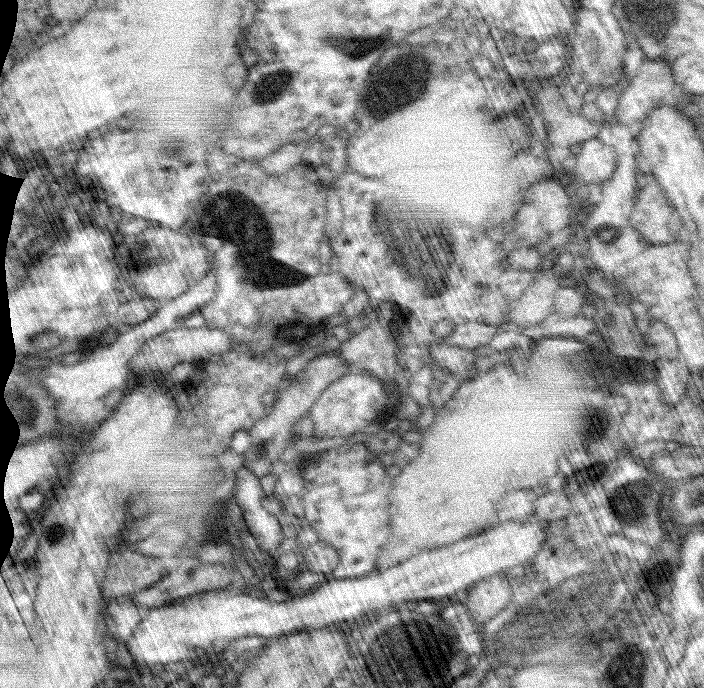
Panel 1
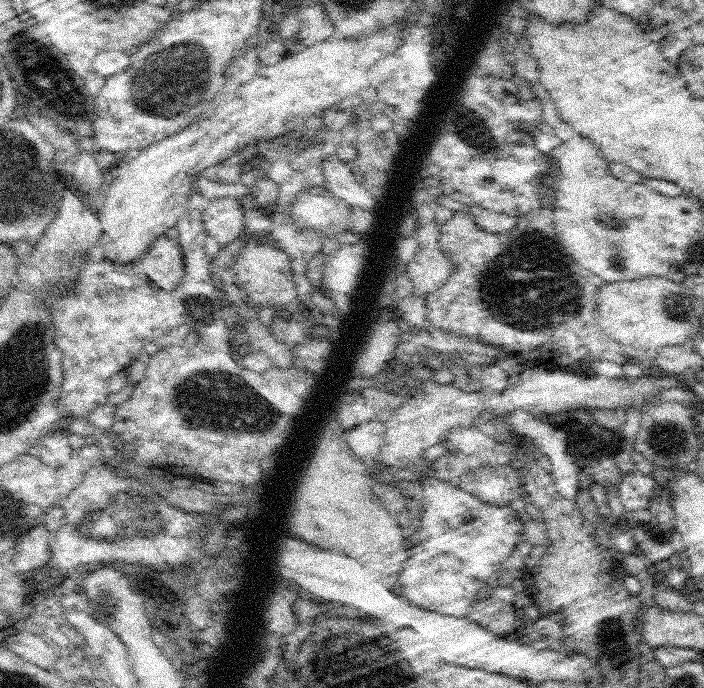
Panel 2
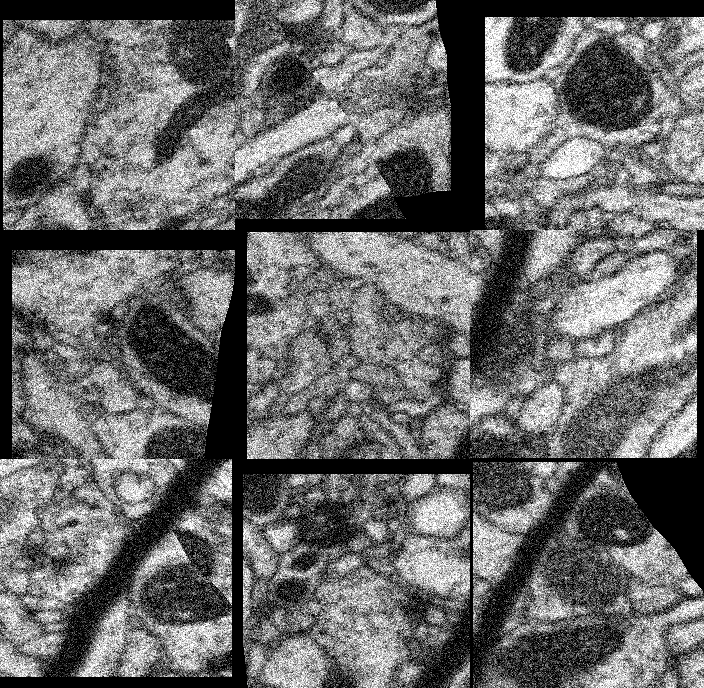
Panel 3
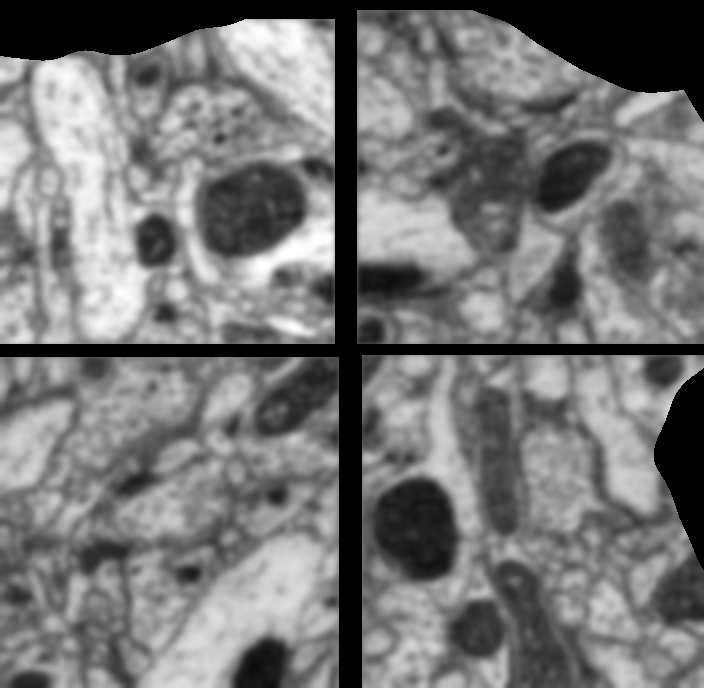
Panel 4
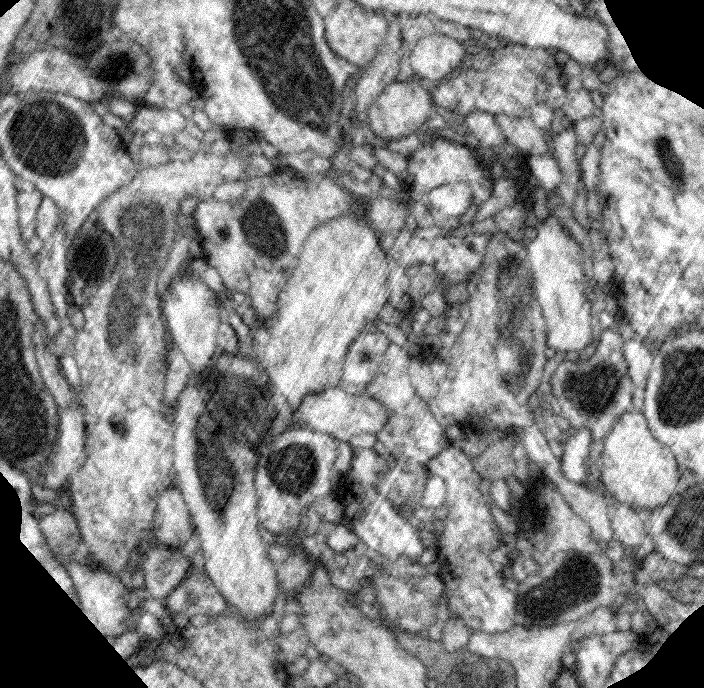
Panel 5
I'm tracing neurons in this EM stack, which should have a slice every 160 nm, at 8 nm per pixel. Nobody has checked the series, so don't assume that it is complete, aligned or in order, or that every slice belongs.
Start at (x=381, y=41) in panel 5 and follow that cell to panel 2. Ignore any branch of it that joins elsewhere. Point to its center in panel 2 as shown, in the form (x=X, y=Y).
(x=161, y=270)

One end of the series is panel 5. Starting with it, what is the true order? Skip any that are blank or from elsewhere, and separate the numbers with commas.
5, 3, 2, 1, 4

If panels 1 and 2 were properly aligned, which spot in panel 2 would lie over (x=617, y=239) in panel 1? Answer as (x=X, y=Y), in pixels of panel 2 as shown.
(x=196, y=309)

